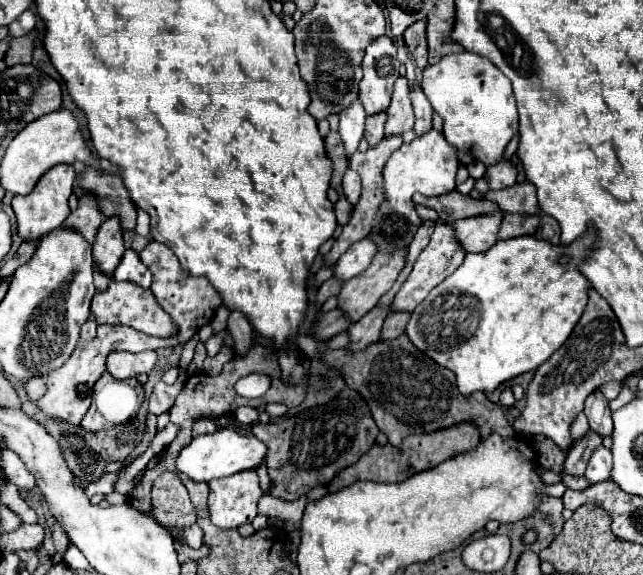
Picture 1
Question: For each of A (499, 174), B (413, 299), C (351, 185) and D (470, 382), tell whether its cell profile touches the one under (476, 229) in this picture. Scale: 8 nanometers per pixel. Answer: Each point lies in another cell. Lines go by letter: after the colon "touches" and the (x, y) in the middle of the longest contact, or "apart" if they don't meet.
A: apart
B: touches (454, 236)
C: apart
D: touches (483, 251)

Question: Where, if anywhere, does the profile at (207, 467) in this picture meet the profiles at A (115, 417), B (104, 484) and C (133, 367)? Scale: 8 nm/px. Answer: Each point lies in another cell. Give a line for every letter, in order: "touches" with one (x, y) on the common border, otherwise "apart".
A: apart
B: apart
C: apart

